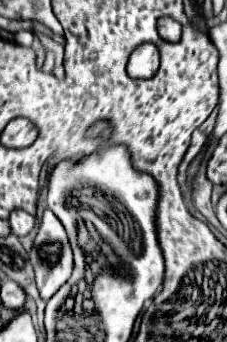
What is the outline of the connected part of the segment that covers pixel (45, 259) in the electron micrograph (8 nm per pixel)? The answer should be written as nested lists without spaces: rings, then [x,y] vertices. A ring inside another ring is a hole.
[[[50,210],[44,212],[38,236],[34,240],[34,250],[30,250],[30,260],[36,270],[36,284],[42,298],[54,296],[62,284],[72,276],[74,254],[70,240],[60,220],[56,220]]]

